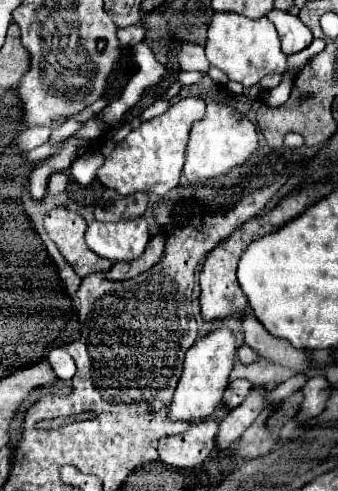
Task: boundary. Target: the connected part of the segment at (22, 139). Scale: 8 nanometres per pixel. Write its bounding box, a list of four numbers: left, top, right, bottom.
[17,119,63,151]

